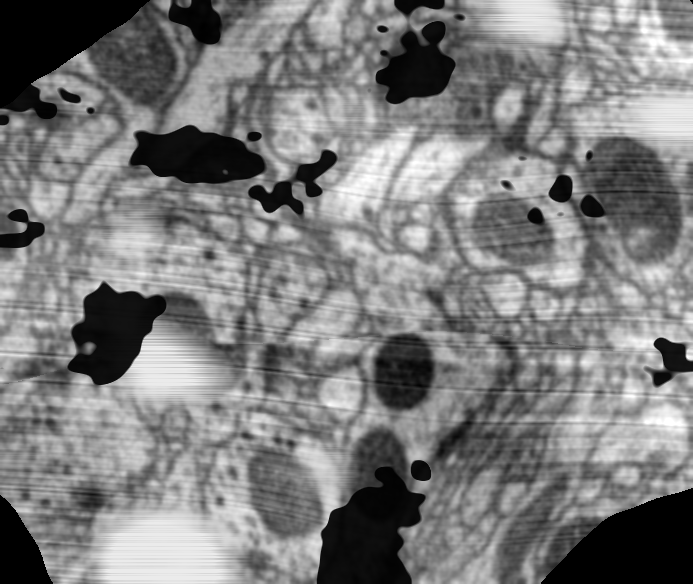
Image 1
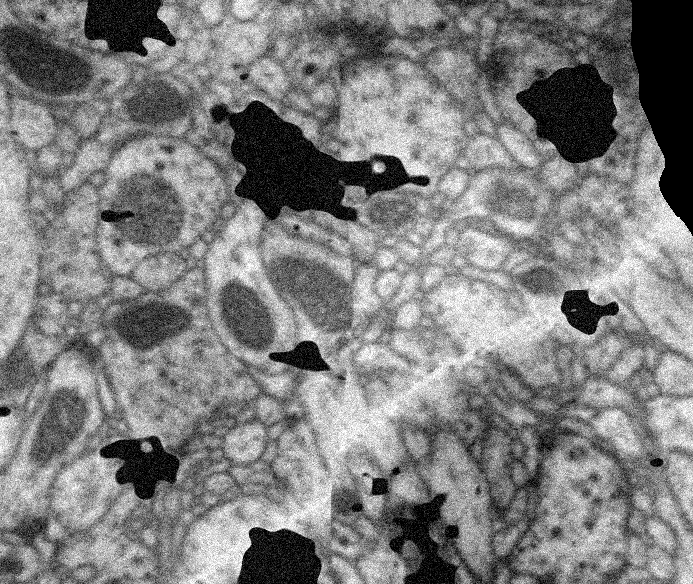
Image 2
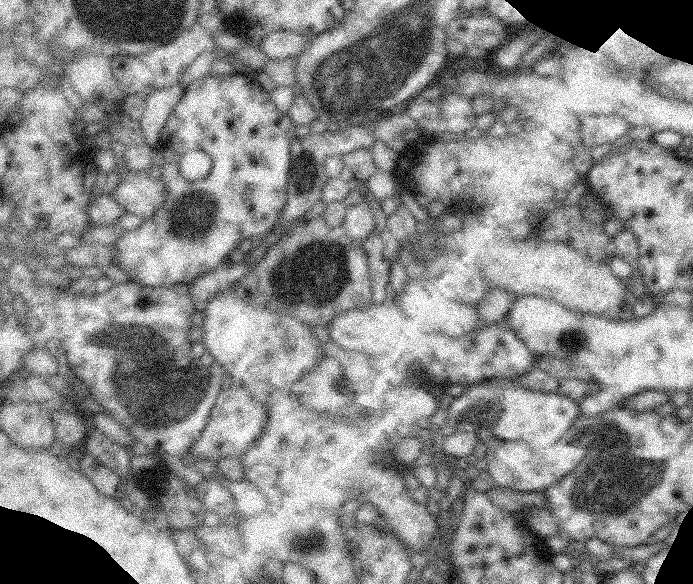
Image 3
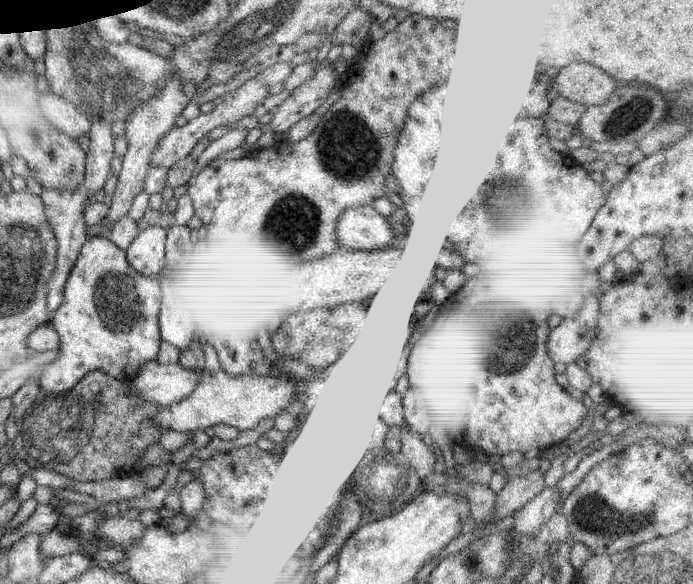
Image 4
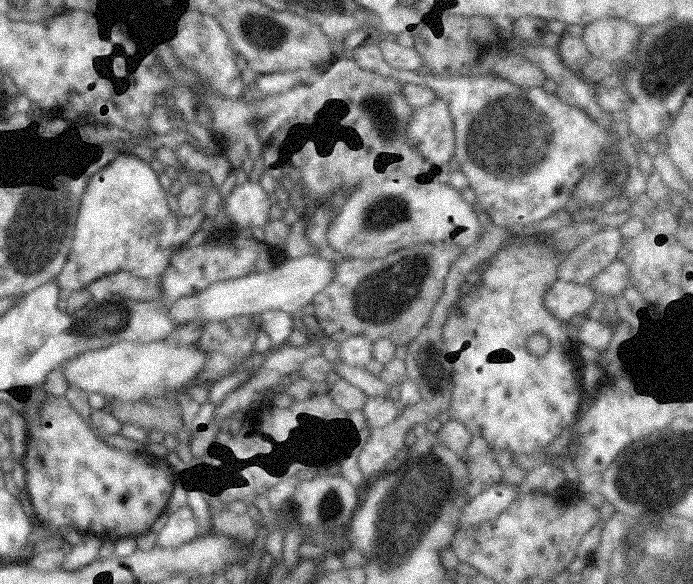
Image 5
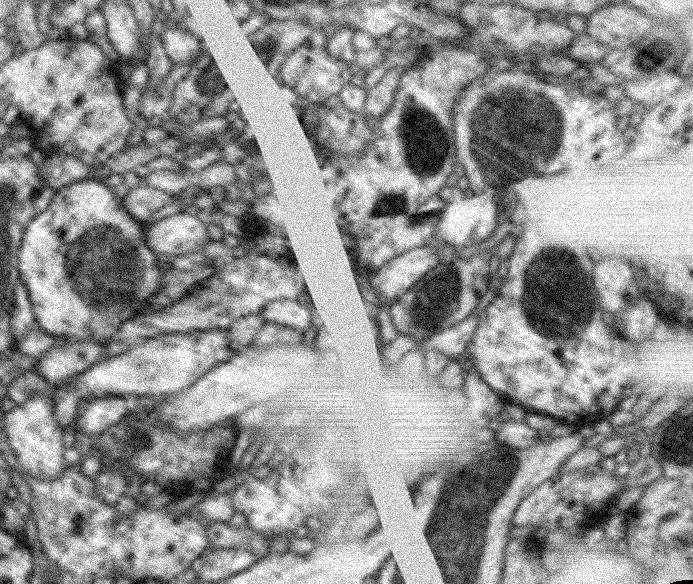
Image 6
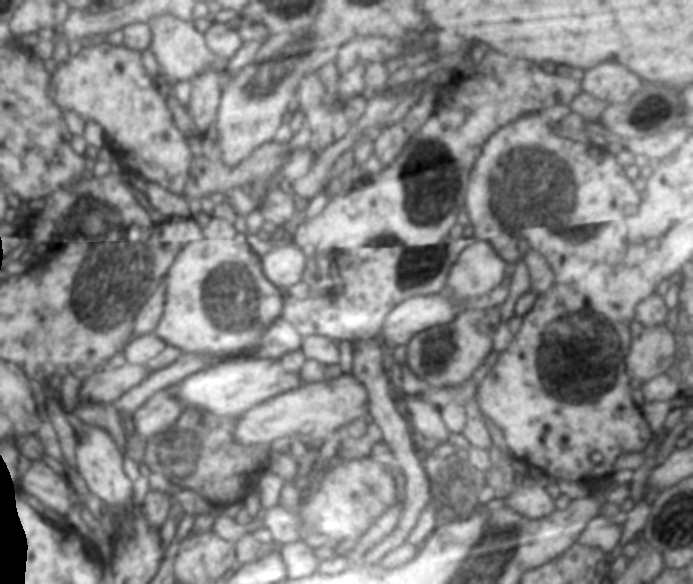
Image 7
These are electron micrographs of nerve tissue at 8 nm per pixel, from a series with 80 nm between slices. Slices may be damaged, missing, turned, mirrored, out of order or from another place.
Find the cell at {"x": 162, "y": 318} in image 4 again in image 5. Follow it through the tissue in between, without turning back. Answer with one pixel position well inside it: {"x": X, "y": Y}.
{"x": 278, "y": 324}

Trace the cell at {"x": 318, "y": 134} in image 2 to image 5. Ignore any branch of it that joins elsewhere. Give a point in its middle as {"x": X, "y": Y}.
{"x": 564, "y": 300}

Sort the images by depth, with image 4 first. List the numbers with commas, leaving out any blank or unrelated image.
4, 1, 7, 6, 3, 5, 2

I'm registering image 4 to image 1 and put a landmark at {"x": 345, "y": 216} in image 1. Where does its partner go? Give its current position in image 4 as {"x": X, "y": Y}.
{"x": 233, "y": 391}

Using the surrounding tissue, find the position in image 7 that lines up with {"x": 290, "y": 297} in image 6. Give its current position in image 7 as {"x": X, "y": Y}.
{"x": 329, "y": 337}

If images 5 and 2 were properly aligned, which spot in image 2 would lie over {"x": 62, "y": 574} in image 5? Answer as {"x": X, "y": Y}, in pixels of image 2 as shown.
{"x": 672, "y": 541}

